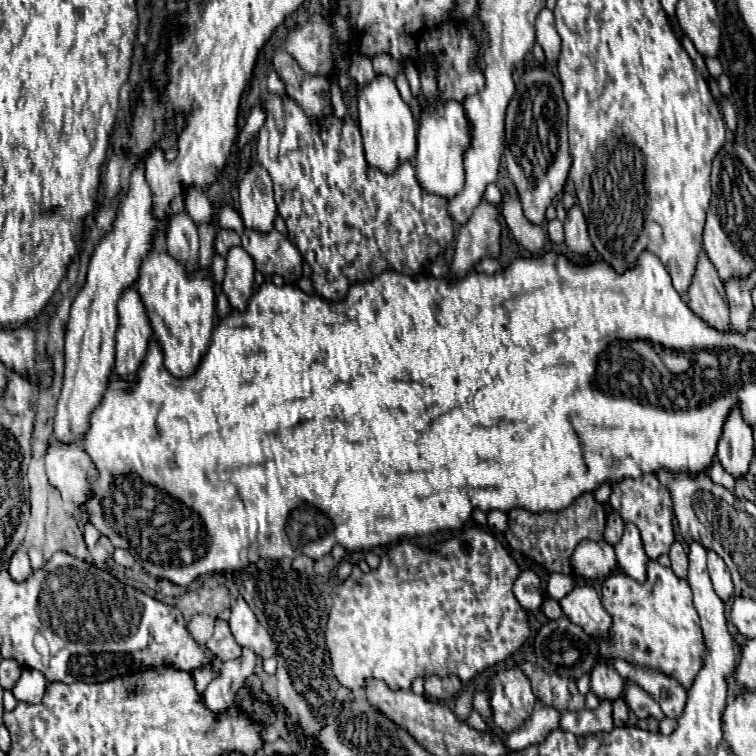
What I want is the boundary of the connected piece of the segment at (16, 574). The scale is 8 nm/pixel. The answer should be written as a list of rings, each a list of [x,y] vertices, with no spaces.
[[[20,547],[20,549],[14,553],[8,571],[10,571],[10,577],[12,577],[14,581],[26,581],[26,579],[34,573],[34,571],[32,571],[32,565],[30,565],[30,559],[28,559],[26,547]]]

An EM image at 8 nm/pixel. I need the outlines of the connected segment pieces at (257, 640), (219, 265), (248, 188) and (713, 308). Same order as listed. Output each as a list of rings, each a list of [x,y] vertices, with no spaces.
[[[238,597],[232,605],[230,629],[232,629],[234,639],[242,647],[252,649],[262,659],[274,657],[276,645],[274,645],[270,633],[256,621],[256,615],[252,615],[252,609],[246,607],[246,601],[242,597]]]
[[[214,255],[212,257],[212,273],[214,273],[214,281],[216,283],[222,283],[224,267],[226,267],[226,259],[222,255]]]
[[[254,163],[246,171],[238,189],[240,189],[240,217],[244,225],[250,229],[260,229],[262,233],[274,229],[276,203],[272,197],[272,181],[268,171],[260,163]]]
[[[702,251],[692,287],[688,291],[688,307],[712,329],[730,333],[730,311],[724,293],[724,283],[718,279],[714,265]]]

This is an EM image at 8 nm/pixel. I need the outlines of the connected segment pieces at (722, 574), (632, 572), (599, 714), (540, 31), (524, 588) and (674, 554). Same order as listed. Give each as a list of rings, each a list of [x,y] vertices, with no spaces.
[[[708,551],[708,573],[710,573],[716,595],[726,603],[734,595],[732,579],[730,579],[730,573],[728,573],[728,567],[724,565],[724,561],[712,551]]]
[[[632,523],[624,525],[624,535],[614,545],[614,549],[616,549],[618,565],[622,567],[622,571],[636,581],[644,581],[648,557],[644,553],[642,541],[640,541],[640,531],[636,529],[636,525],[632,525]]]
[[[600,701],[596,709],[582,709],[582,711],[566,711],[560,719],[564,731],[574,735],[584,733],[610,733],[614,729],[612,719],[612,701]]]
[[[542,9],[536,19],[536,41],[544,49],[546,61],[554,63],[560,53],[560,37],[554,27],[554,15],[550,9]]]
[[[520,571],[520,575],[514,581],[514,595],[524,609],[528,611],[540,609],[544,601],[544,591],[538,575],[534,571]]]
[[[674,543],[670,549],[670,561],[672,561],[672,571],[678,579],[686,579],[688,575],[688,553],[682,543]]]

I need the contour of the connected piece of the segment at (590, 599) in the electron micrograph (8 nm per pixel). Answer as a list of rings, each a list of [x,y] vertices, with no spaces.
[[[576,585],[564,599],[560,599],[564,615],[580,625],[594,639],[608,639],[612,617],[602,607],[602,601],[592,585]]]

